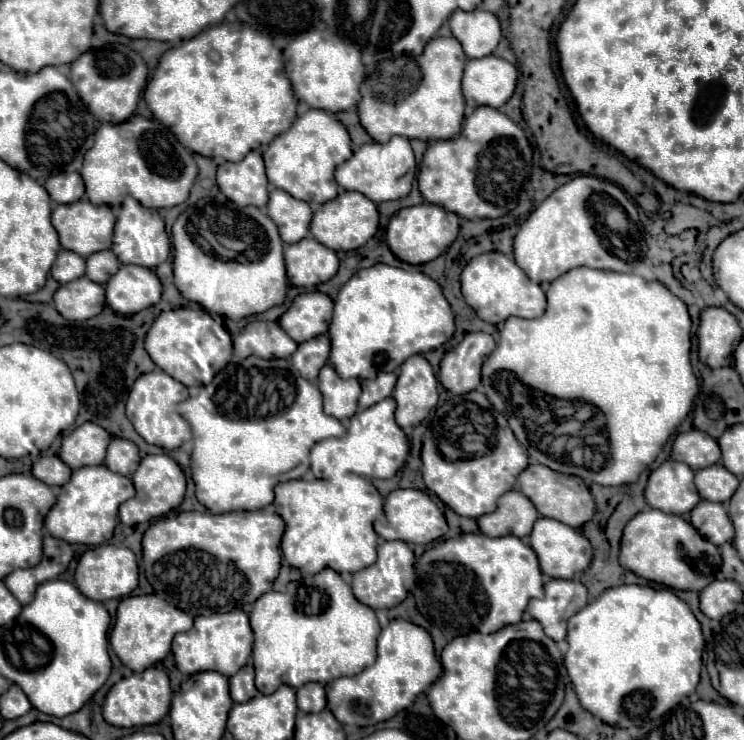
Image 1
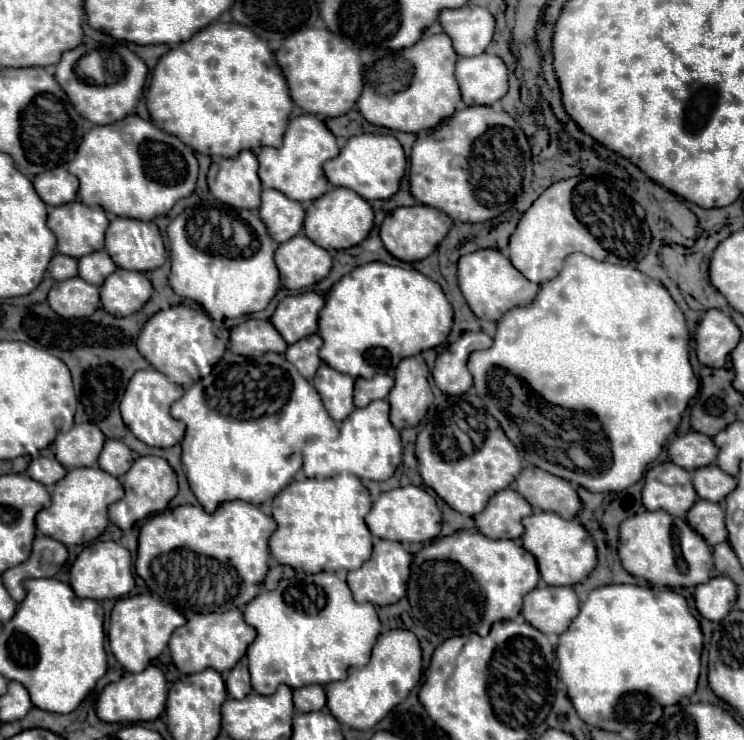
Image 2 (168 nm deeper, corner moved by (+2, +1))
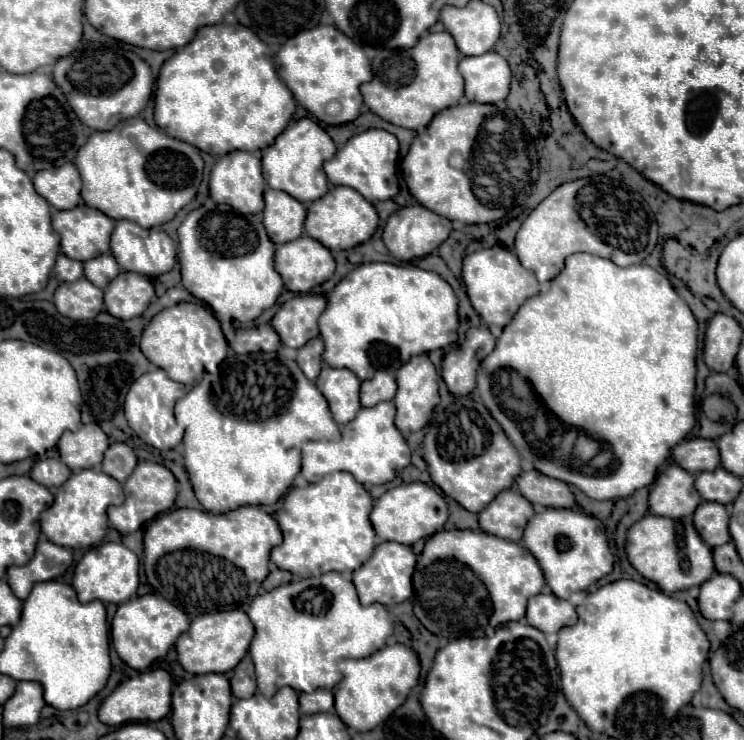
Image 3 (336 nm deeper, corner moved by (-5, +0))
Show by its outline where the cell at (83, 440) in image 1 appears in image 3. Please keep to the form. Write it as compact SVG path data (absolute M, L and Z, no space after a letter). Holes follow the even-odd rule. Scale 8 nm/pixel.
M84 424L80 430L66 430L58 442L60 460L72 468L72 472L84 468L100 468L102 456L108 448L108 436L98 424Z

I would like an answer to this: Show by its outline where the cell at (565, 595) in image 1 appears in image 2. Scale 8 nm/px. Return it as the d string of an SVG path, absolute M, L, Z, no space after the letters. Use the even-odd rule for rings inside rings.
M537 587L525 595L523 617L541 633L561 635L579 613L573 587Z

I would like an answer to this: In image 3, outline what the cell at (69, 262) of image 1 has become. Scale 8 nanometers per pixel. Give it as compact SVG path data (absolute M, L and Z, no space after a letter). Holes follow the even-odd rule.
M58 254L56 266L54 266L54 276L56 276L60 282L72 282L72 280L78 280L78 278L84 276L82 262L72 260L72 258L64 256L64 254Z

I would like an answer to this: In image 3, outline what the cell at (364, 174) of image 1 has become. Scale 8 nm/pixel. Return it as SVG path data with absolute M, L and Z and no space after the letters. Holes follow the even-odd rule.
M370 128L362 134L352 136L332 160L324 162L324 172L332 184L342 184L358 190L368 202L388 200L398 194L398 176L396 176L396 162L398 162L398 140L386 130Z

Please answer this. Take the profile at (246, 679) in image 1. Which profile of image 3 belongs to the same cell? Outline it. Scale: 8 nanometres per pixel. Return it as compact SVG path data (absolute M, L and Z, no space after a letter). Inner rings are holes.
M244 658L238 664L234 676L230 678L230 684L232 684L232 694L236 698L250 698L256 692L256 678L254 678L254 668L250 658Z

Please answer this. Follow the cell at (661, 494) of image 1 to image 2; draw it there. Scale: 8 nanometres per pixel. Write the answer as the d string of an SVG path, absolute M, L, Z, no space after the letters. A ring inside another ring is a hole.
M665 461L647 471L643 485L643 505L649 511L663 509L669 511L669 515L683 517L695 501L697 493L687 469Z

